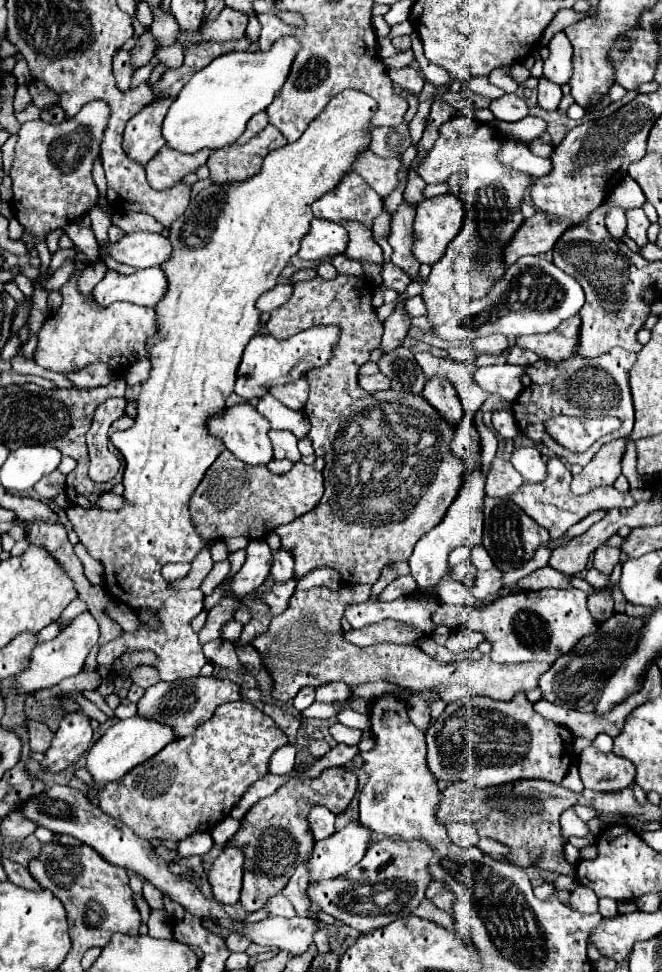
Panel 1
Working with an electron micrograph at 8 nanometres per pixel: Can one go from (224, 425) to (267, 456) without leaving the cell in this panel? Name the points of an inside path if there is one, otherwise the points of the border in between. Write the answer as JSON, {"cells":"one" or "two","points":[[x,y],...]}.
{"cells":"one","points":[[247,432],[257,454]]}

